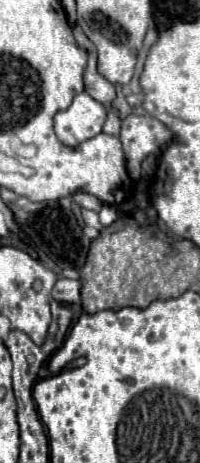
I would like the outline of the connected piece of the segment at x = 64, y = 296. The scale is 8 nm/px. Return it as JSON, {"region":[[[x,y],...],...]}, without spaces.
{"region":[[[59,279],[51,291],[51,297],[57,303],[79,303],[79,293],[81,293],[81,283],[77,279]]]}

